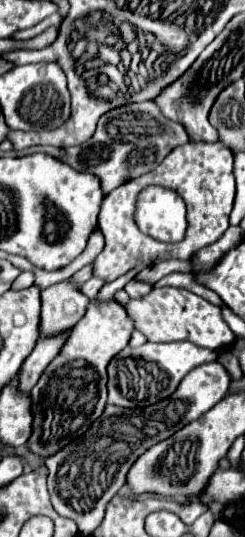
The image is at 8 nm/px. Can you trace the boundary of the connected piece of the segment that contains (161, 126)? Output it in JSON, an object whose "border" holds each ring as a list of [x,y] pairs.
{"border":[[[142,102],[106,112],[98,120],[94,136],[86,140],[82,146],[70,146],[64,150],[48,148],[48,154],[60,158],[78,172],[90,172],[98,176],[102,192],[106,196],[120,184],[134,180],[146,172],[152,172],[168,156],[168,152],[172,152],[180,144],[186,144],[186,140],[188,134],[182,128],[182,124],[172,122],[164,114],[160,114],[156,104]]]}

